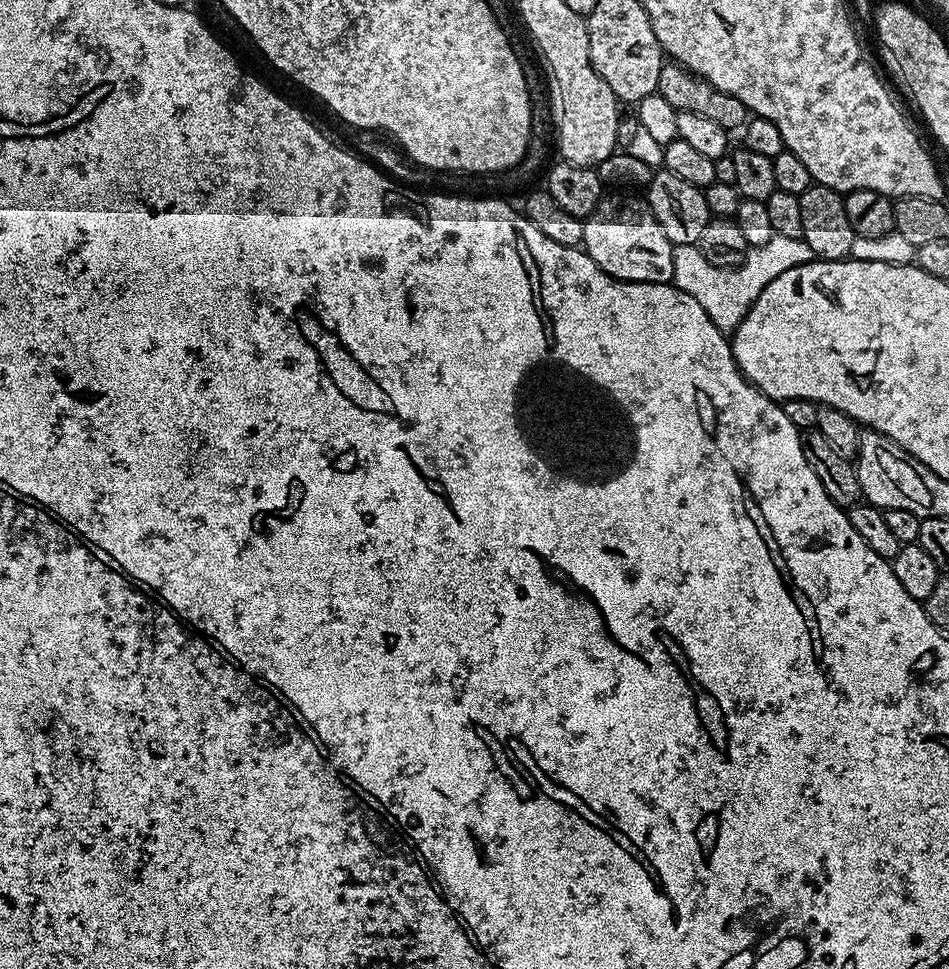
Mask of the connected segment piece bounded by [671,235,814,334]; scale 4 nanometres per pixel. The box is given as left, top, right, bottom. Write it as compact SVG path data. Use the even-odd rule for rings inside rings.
M774 235L766 246L749 248L747 258L742 261L739 268L719 268L701 254L699 247L695 244L678 244L673 247L674 274L671 283L681 288L690 298L698 301L698 306L710 314L710 322L718 326L721 332L731 334L736 327L744 321L750 306L778 278L778 274L786 274L786 270L794 270L799 264L809 264L814 259L810 246L798 238L782 238Z

